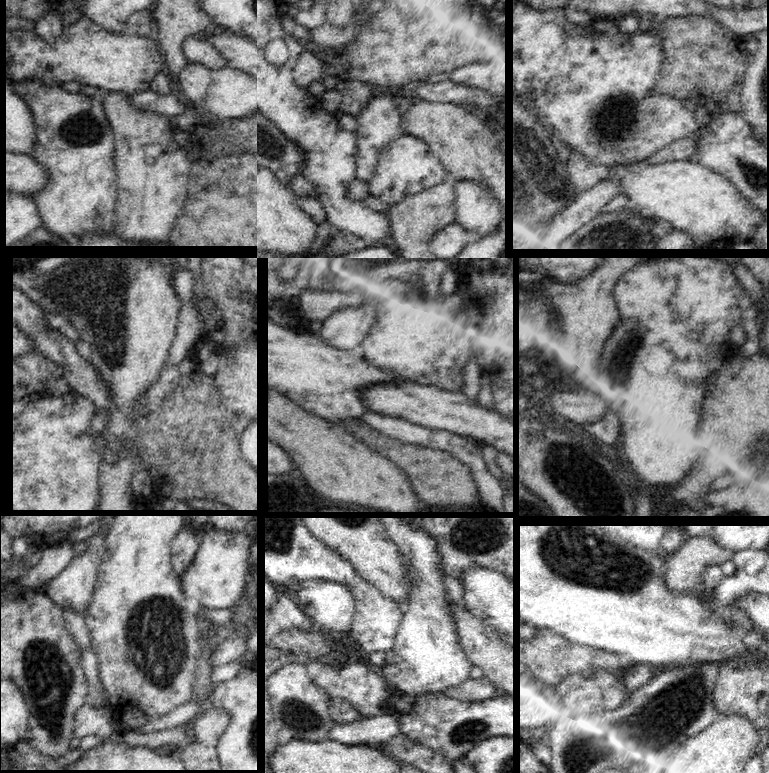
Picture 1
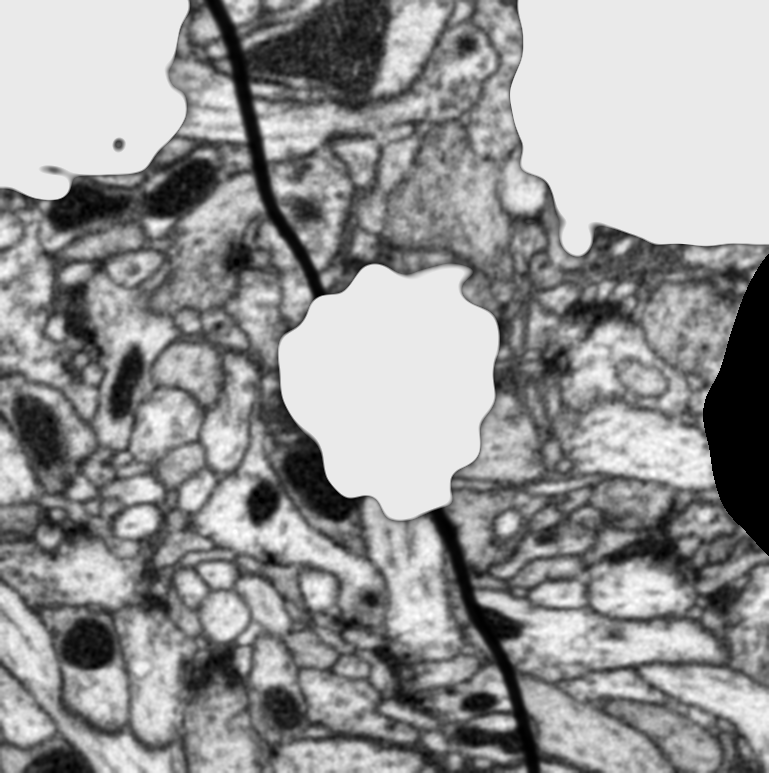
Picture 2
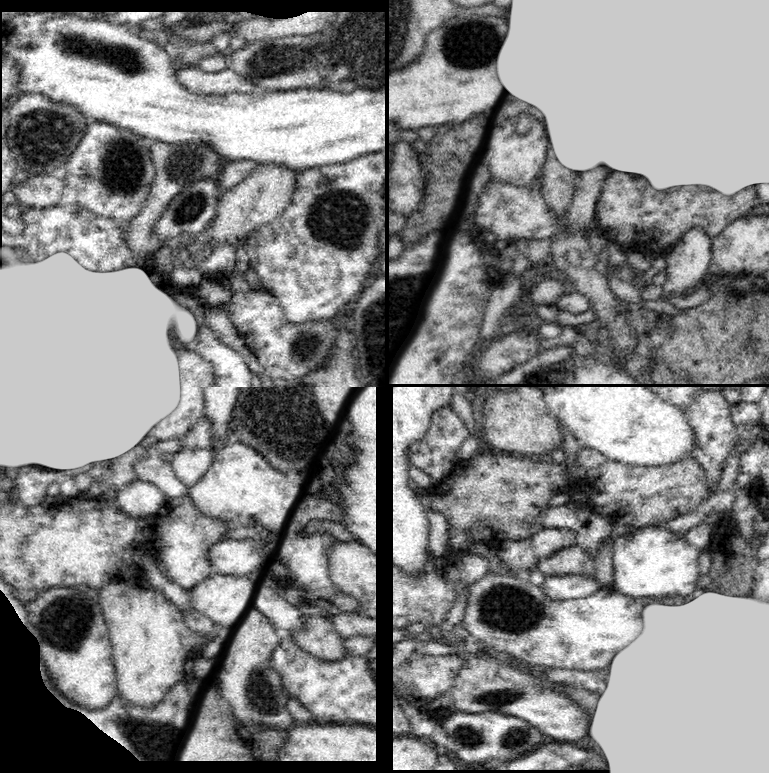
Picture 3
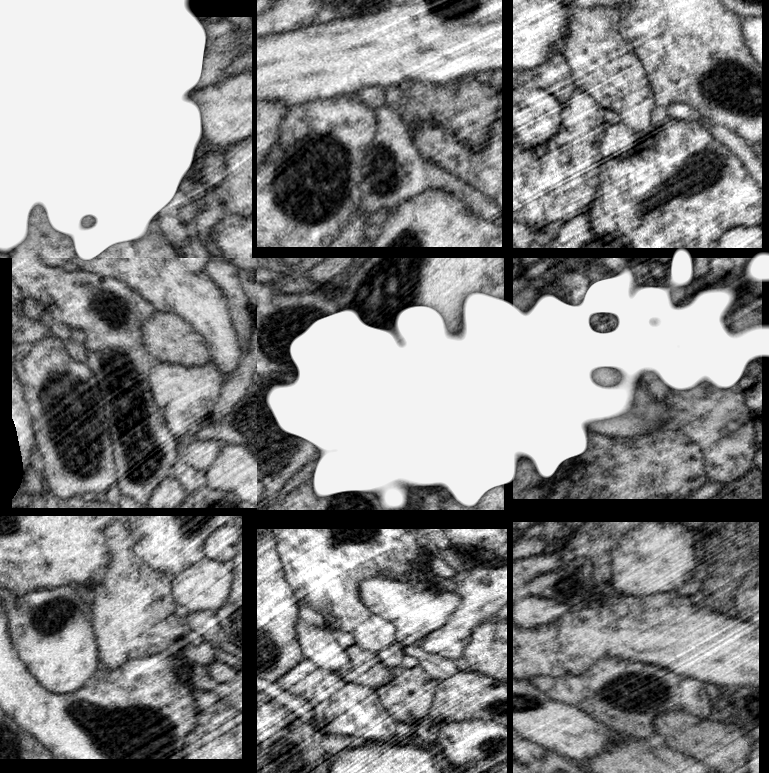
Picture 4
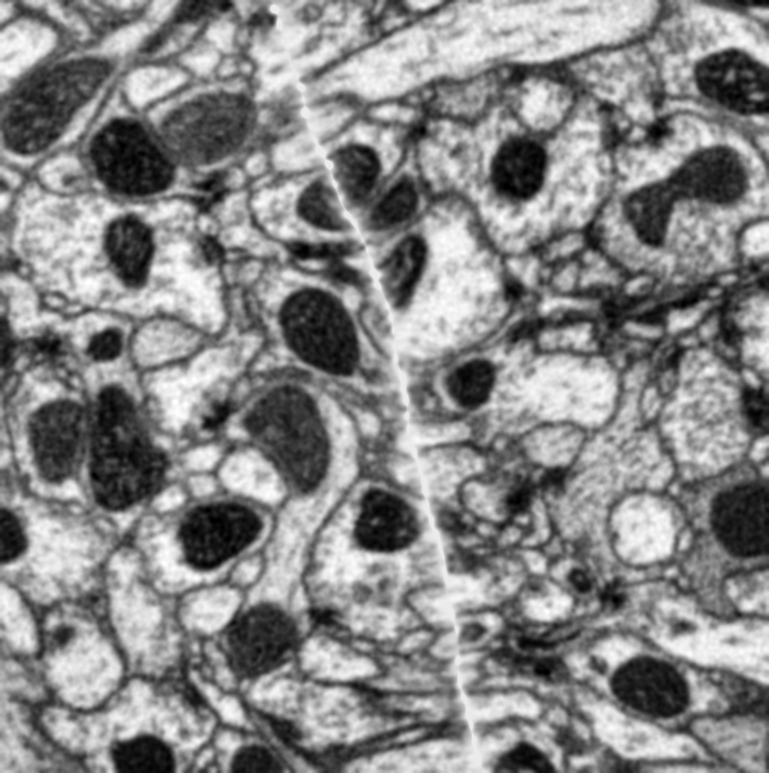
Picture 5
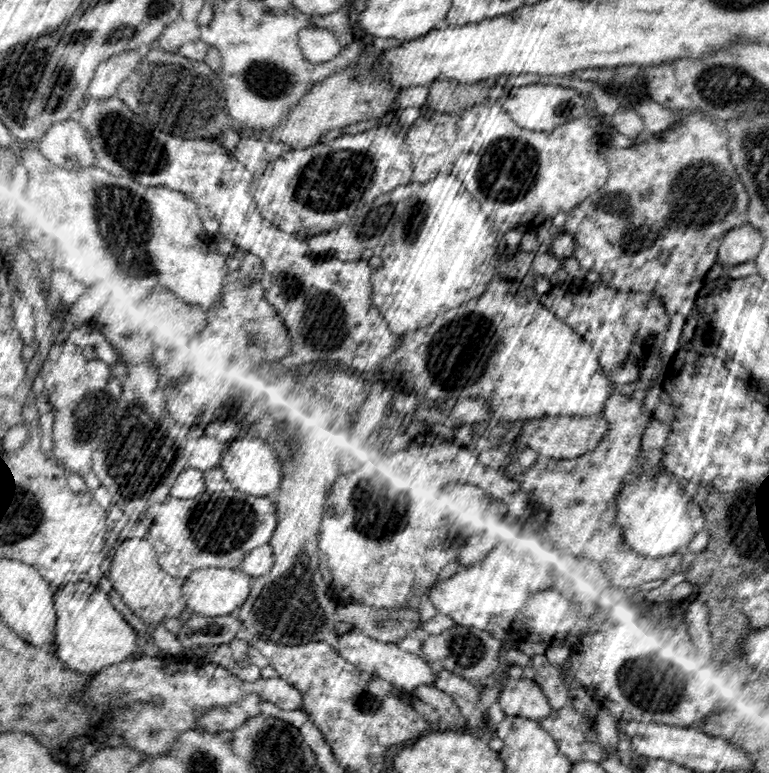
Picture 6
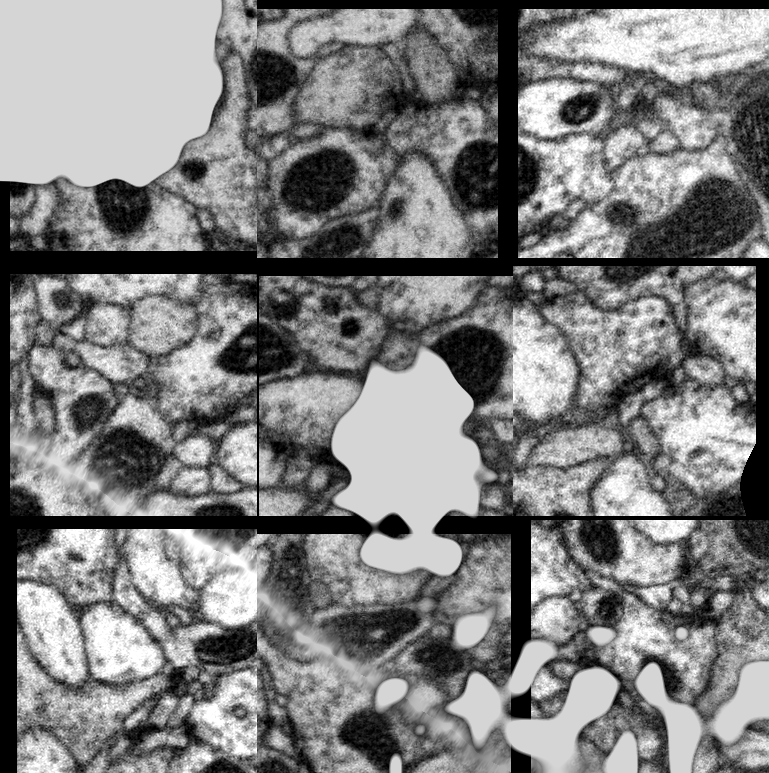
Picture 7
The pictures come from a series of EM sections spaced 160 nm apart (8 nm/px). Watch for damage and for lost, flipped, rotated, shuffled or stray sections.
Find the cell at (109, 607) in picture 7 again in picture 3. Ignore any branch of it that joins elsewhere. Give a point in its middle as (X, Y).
(71, 629)

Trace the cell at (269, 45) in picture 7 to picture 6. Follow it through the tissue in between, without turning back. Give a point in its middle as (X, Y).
(255, 28)

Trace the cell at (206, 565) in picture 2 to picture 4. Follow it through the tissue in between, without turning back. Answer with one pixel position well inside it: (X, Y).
(223, 544)

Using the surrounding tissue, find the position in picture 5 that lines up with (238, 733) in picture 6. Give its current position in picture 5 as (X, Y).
(217, 757)

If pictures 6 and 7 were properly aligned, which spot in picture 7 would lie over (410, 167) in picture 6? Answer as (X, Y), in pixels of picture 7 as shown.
(389, 175)

